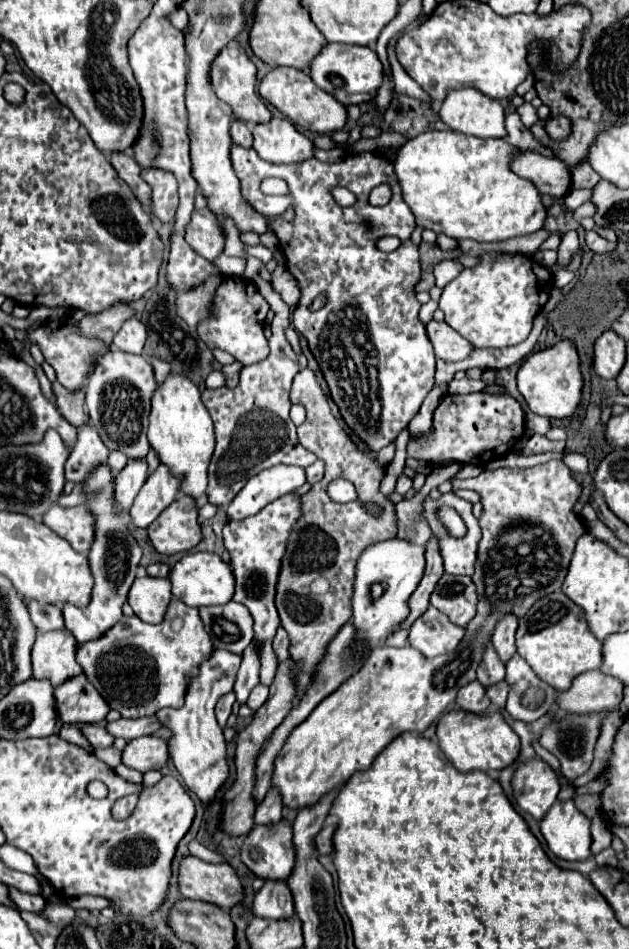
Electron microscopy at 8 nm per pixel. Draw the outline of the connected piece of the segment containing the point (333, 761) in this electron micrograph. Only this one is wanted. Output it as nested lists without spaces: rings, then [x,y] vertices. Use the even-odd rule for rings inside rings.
[[[551,459],[543,465],[535,465],[529,469],[495,469],[495,471],[483,471],[481,475],[473,479],[451,479],[453,489],[471,489],[481,495],[483,513],[479,517],[479,527],[483,531],[483,537],[479,541],[477,549],[477,561],[475,561],[475,573],[473,583],[477,589],[477,615],[467,623],[465,637],[461,639],[459,647],[453,653],[437,655],[437,657],[423,657],[413,647],[377,647],[371,651],[365,665],[347,681],[339,685],[317,709],[289,735],[285,747],[277,755],[275,761],[275,773],[273,773],[273,785],[283,795],[283,805],[289,809],[303,809],[317,799],[321,799],[329,789],[335,785],[347,781],[353,773],[367,769],[377,753],[381,753],[393,737],[399,737],[401,733],[423,733],[443,709],[455,701],[457,691],[471,681],[475,681],[475,671],[483,659],[483,653],[487,649],[487,643],[491,641],[491,635],[495,633],[497,623],[505,615],[523,617],[533,603],[537,603],[541,597],[561,589],[563,579],[567,575],[575,543],[581,535],[587,533],[585,521],[581,515],[573,511],[573,505],[577,503],[581,495],[581,485],[573,479],[571,471],[557,459]]]

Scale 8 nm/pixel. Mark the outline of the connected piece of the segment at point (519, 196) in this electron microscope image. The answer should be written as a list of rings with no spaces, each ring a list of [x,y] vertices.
[[[427,131],[397,149],[395,173],[417,225],[453,239],[469,237],[479,243],[495,243],[535,233],[547,219],[547,207],[535,183],[519,177],[511,169],[517,153],[519,149],[505,139],[479,139],[455,131]]]

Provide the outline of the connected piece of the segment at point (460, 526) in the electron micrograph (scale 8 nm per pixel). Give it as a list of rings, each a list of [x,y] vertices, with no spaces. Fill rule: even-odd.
[[[437,507],[437,519],[449,531],[451,537],[465,537],[465,523],[451,507]]]

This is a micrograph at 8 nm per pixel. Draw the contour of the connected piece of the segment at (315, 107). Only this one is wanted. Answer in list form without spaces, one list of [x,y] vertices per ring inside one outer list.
[[[277,67],[277,69],[269,71],[259,85],[259,95],[265,101],[269,101],[273,107],[277,107],[289,121],[293,121],[295,125],[299,125],[307,131],[313,131],[313,133],[335,133],[335,131],[343,129],[345,119],[347,119],[345,107],[341,103],[337,103],[329,93],[325,93],[317,85],[313,85],[311,77],[301,69]]]

